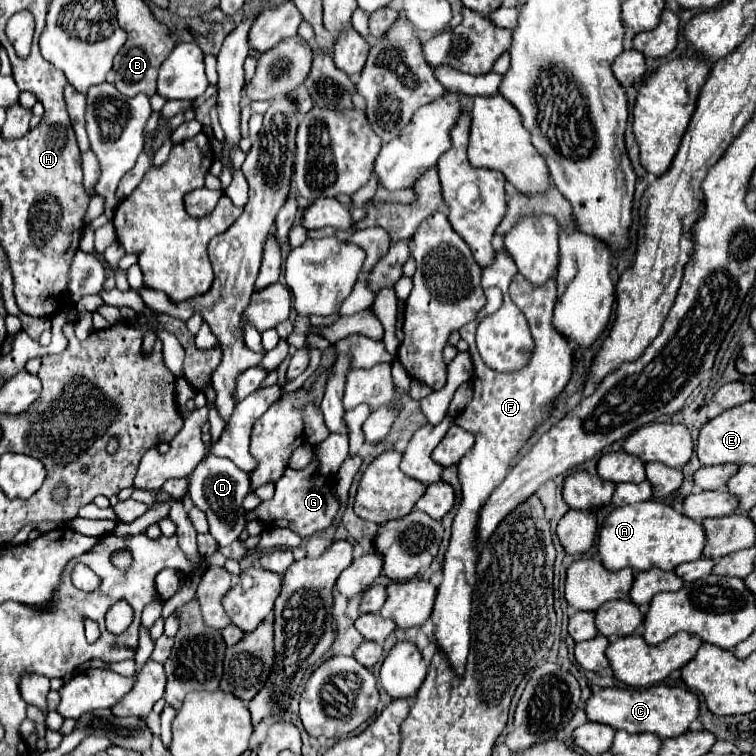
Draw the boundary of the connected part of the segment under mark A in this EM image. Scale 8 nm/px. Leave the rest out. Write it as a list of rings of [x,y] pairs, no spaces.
[[[646,500],[632,506],[614,508],[598,534],[598,556],[606,570],[632,568],[634,572],[648,570],[652,566],[660,570],[674,570],[676,566],[698,560],[702,556],[706,536],[702,524],[674,512],[670,506],[654,500]]]

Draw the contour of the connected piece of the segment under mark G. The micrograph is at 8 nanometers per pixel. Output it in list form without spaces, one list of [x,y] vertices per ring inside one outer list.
[[[314,448],[312,462],[302,470],[286,468],[282,478],[276,482],[274,498],[268,500],[268,502],[262,502],[256,510],[248,512],[246,520],[248,522],[258,520],[258,522],[280,526],[280,528],[290,528],[298,536],[306,538],[306,536],[310,536],[314,532],[326,530],[334,522],[338,510],[340,510],[340,500],[334,494],[330,478],[320,474],[320,464],[318,464],[318,456],[316,456],[316,448]]]

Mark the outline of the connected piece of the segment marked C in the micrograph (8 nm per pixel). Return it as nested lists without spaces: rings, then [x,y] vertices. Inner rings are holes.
[[[652,686],[652,688],[604,688],[594,692],[586,702],[586,716],[590,722],[608,724],[614,730],[626,730],[630,734],[650,732],[658,738],[670,738],[684,734],[698,718],[698,698],[690,690],[670,688],[670,686]]]

